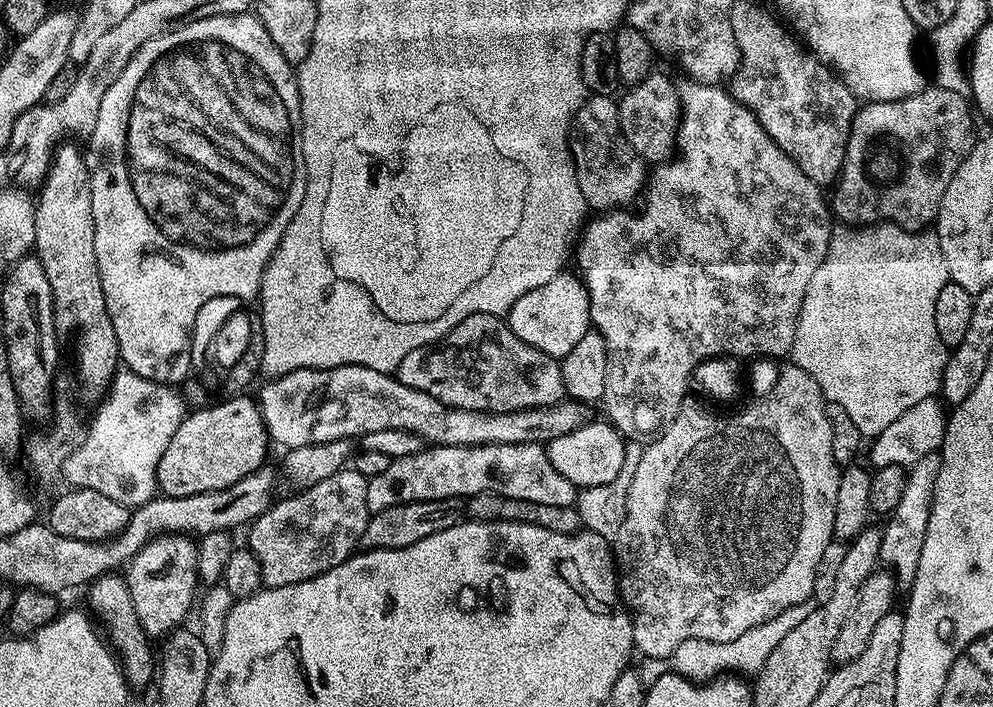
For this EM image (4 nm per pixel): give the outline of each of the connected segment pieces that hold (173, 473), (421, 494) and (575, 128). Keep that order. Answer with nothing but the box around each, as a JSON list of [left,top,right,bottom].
[[156,394,270,496],[366,444,578,513],[568,94,646,213]]

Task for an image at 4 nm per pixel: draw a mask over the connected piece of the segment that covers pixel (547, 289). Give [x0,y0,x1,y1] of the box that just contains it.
[506,274,589,358]

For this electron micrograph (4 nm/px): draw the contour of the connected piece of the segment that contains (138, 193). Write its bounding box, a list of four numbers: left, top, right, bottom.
[86,12,308,386]

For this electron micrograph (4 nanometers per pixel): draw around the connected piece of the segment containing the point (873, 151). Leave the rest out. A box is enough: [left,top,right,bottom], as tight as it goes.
[830,86,974,232]

